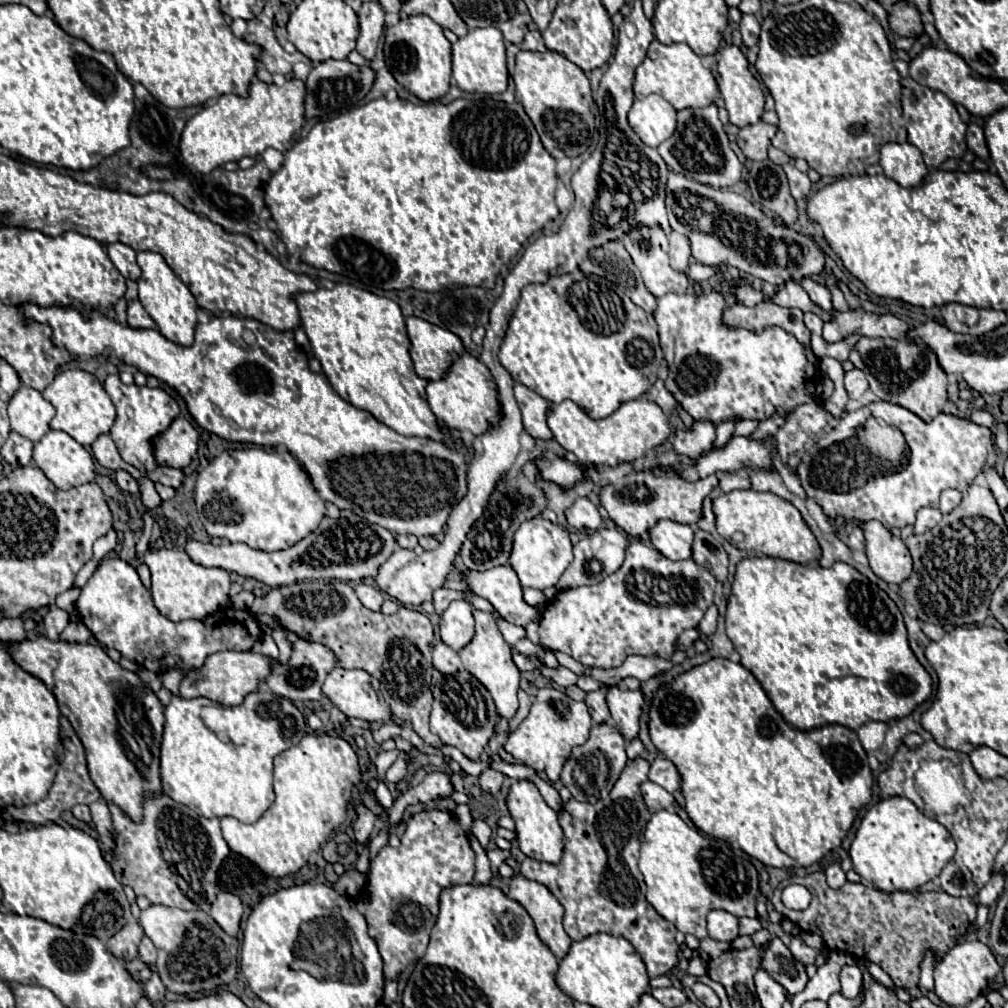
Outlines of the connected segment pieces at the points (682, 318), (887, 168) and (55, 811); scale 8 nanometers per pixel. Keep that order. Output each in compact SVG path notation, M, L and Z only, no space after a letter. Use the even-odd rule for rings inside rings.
M713 290L713 292L709 292L709 294L705 294L705 292L703 292L703 294L665 294L663 298L657 298L655 322L657 322L657 326L659 326L661 348L663 348L665 360L667 360L667 364L669 364L669 378L665 380L665 388L667 388L667 390L673 394L673 398L683 406L683 410L689 412L689 414L693 416L693 420L697 420L697 422L711 422L711 424L719 426L719 424L731 422L731 420L757 420L757 422L761 422L761 420L767 420L767 418L777 416L777 414L783 416L785 422L783 422L783 426L779 426L779 430L777 430L775 436L771 438L771 446L773 446L773 452L777 454L781 466L785 466L791 474L795 474L793 468L791 468L791 458L797 456L797 454L803 454L803 452L805 452L805 442L811 440L811 438L815 438L815 436L819 436L819 434L829 426L829 422L835 418L835 416L829 414L829 412L817 402L817 398L815 398L815 388L817 388L817 382L819 382L819 378L817 378L817 374L819 374L817 356L813 354L813 350L811 350L809 346L801 344L793 334L789 334L789 332L785 332L783 328L777 328L777 326L769 326L769 328L765 328L763 332L753 332L753 330L745 330L745 328L731 328L731 326L727 326L727 324L723 322L723 310L725 310L725 296L723 296L723 292L719 292L719 290ZM807 364L813 364L813 366L815 366L813 376L807 374Z
M909 142L885 144L881 148L879 164L887 178L895 180L897 184L905 188L917 186L923 180L923 176L927 174L927 166L923 162L921 152Z
M61 716L61 736L63 736L63 746L65 746L65 758L63 762L59 764L59 770L57 770L57 776L55 776L55 782L47 794L47 798L41 802L41 804L33 804L33 806L25 806L25 808L7 808L7 812L19 820L19 822L29 822L29 824L45 824L45 822L55 822L59 820L61 812L63 810L71 810L75 804L91 804L95 800L101 798L99 790L95 788L95 784L91 782L89 778L89 772L87 772L87 760L85 760L85 750L83 750L83 744L79 740L79 736L75 734L73 726L69 724L69 720L65 716Z

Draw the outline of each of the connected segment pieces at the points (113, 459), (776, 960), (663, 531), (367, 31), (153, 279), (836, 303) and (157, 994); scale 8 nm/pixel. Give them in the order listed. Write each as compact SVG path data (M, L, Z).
M99 436L95 442L93 442L93 456L97 458L97 462L103 466L103 468L107 468L107 470L111 470L111 472L115 472L115 470L125 470L125 472L129 472L133 478L141 478L139 474L137 474L137 468L133 468L131 464L127 464L121 456L119 456L119 452L117 452L117 448L115 448L115 442L111 440L111 436Z
M773 938L763 950L763 968L769 972L773 980L777 980L789 994L799 994L805 990L807 972L805 966L793 958L789 948Z
M659 520L651 530L651 544L669 560L687 560L693 556L695 530L689 524Z
M363 2L359 12L359 38L357 38L357 52L371 60L375 56L379 38L385 28L385 10L379 2Z
M137 252L137 264L141 268L141 278L139 278L139 302L143 308L149 312L149 316L157 322L159 332L179 344L179 346L191 346L193 336L195 336L195 326L197 326L197 300L191 294L191 290L181 282L179 276L173 274L173 270L165 264L161 254L155 252Z
M826 270L826 286L832 294L832 305L833 309L841 312L846 312L849 310L848 303L843 295L843 292L837 286L834 275L831 270Z
M149 964L149 970L153 972L153 976L151 976L151 980L145 984L145 994L147 994L147 998L149 998L153 1004L165 1002L165 986L163 986L163 982L161 982L159 974L155 972L155 968L153 968L151 964Z

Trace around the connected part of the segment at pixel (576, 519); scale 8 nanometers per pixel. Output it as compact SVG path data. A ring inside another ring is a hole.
M575 498L575 502L565 510L565 518L575 530L597 530L601 526L601 514L597 506L587 498Z

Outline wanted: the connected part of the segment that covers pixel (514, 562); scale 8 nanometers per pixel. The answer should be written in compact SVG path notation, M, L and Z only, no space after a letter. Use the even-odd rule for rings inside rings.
M537 516L537 520L529 520L529 524L523 524L517 530L509 564L517 572L523 588L545 590L545 588L551 588L557 584L561 574L571 564L571 560L573 560L573 552L571 552L569 532L565 528Z

